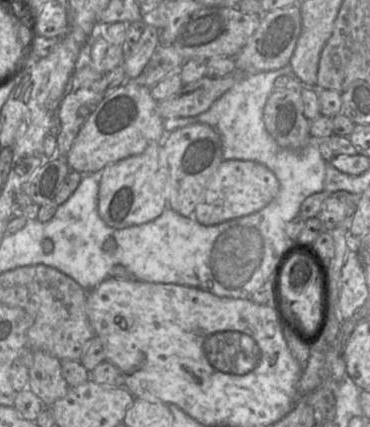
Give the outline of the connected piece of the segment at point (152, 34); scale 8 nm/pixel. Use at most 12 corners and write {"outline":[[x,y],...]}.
{"outline":[[144,25],[137,44],[124,49],[129,80],[141,74],[158,45],[157,28]]}

